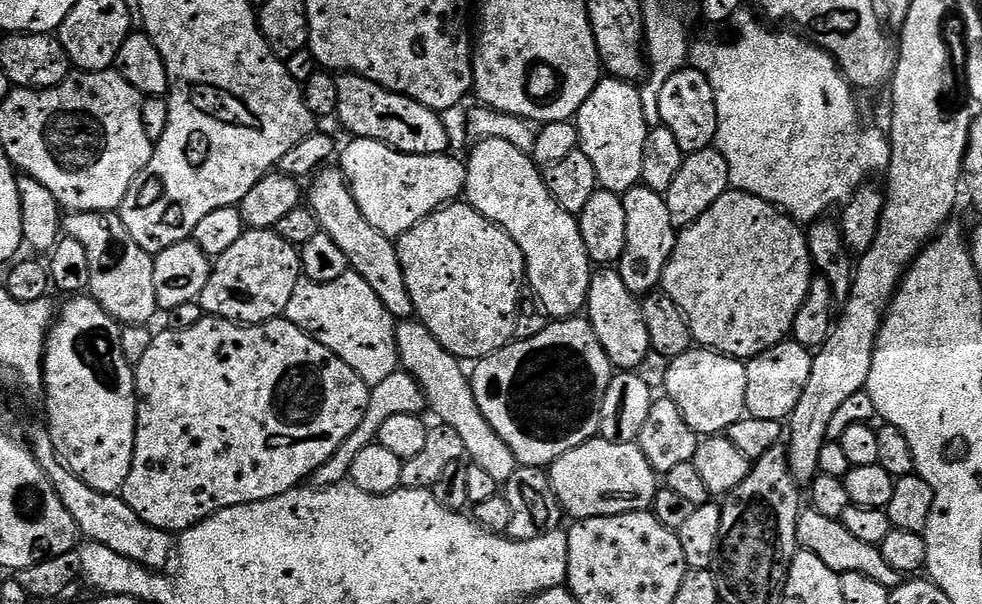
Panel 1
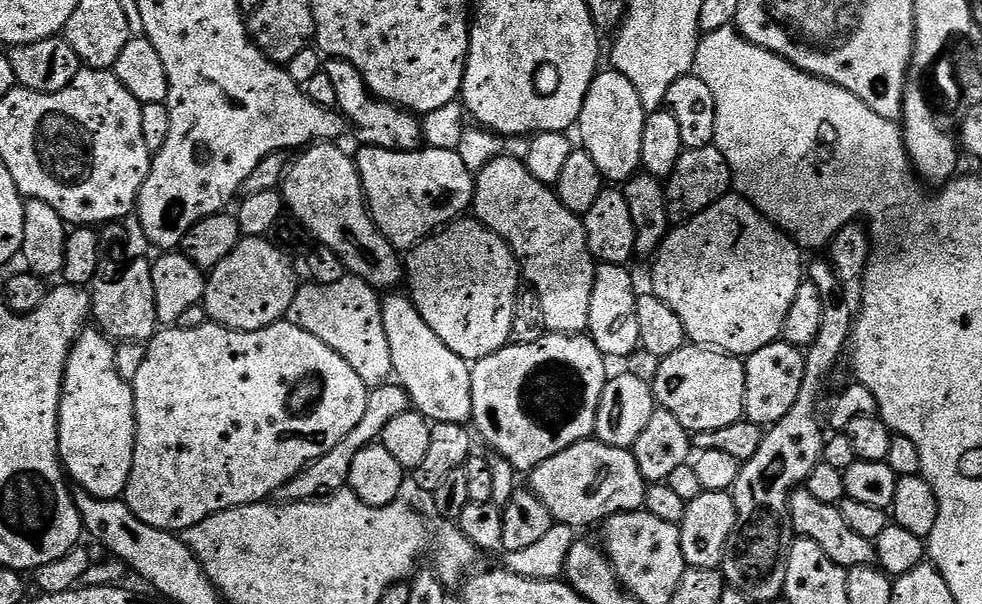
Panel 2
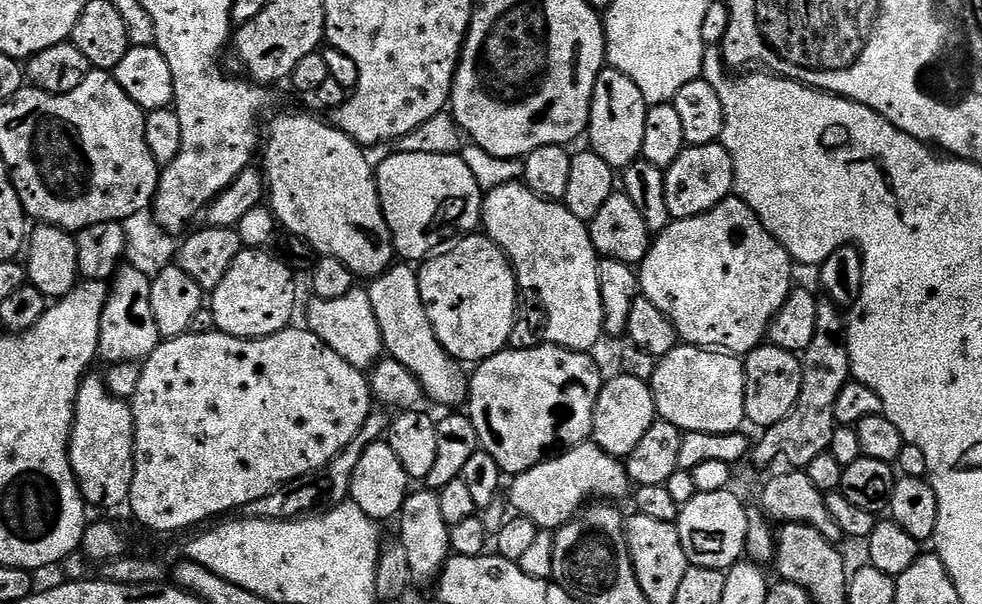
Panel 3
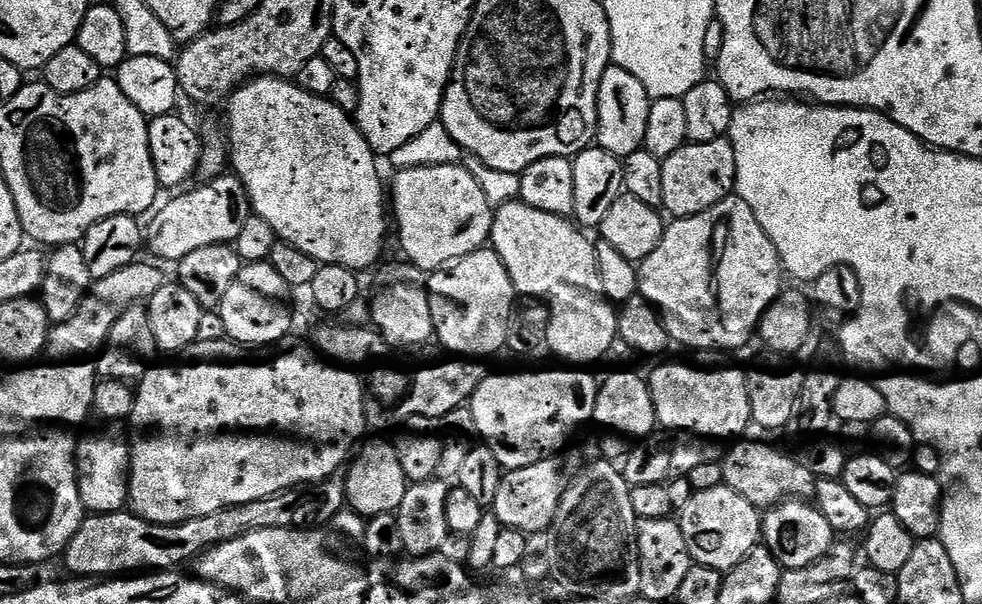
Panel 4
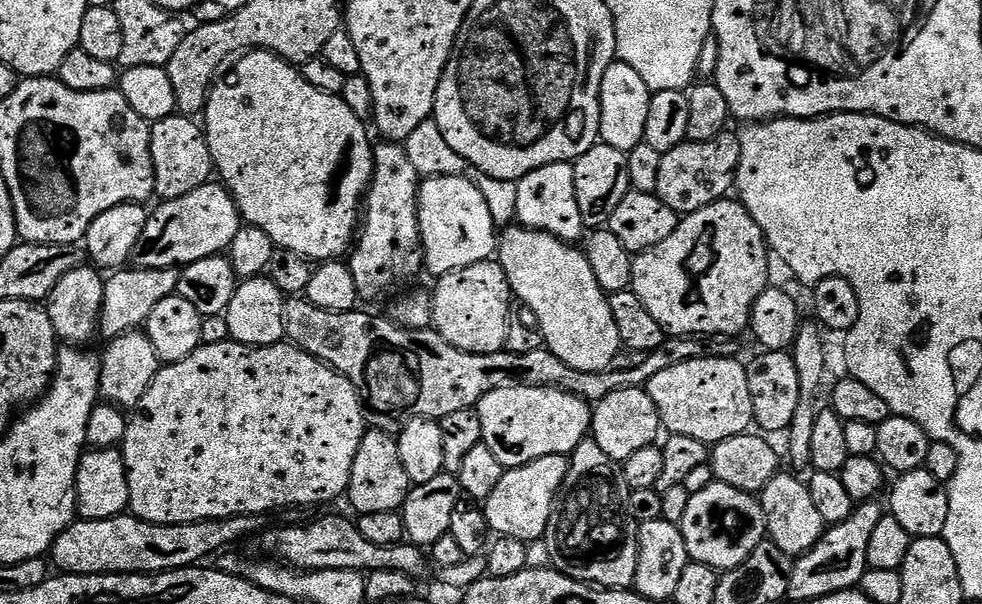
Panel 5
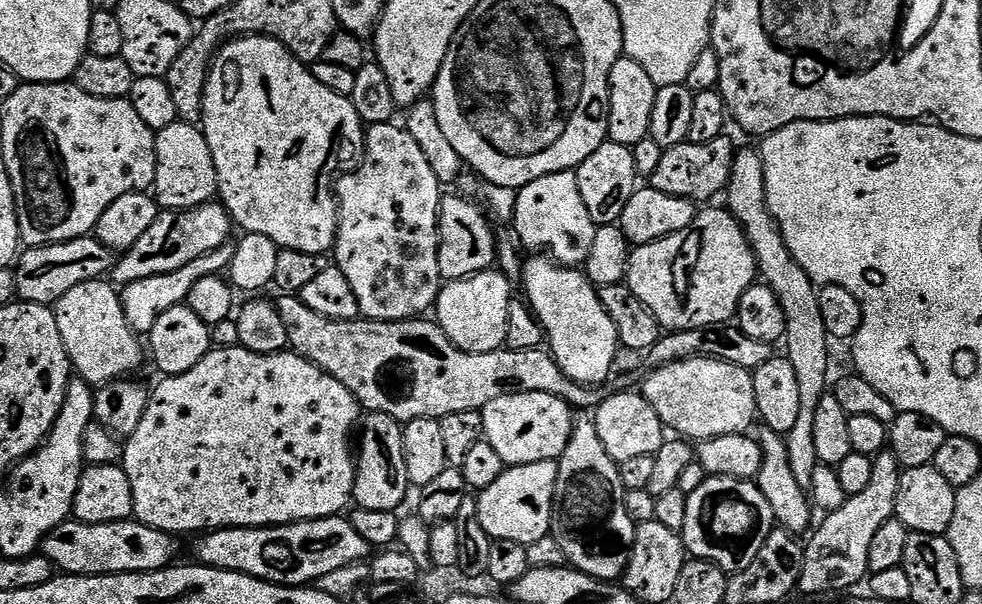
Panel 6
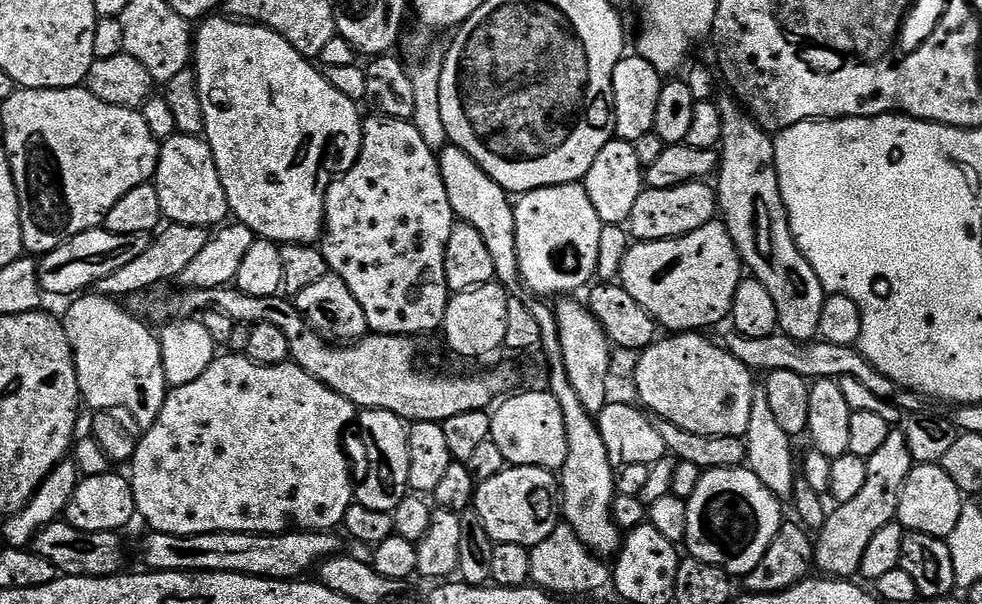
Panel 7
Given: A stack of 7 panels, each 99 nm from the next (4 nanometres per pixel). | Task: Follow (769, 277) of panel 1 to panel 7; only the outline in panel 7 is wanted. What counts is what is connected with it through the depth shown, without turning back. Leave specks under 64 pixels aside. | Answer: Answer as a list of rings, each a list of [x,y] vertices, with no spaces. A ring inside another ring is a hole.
[[[713,222],[673,240],[645,240],[629,247],[621,264],[619,283],[642,306],[661,329],[672,334],[708,330],[711,324],[720,324],[732,315],[734,294],[742,279],[742,261],[730,238],[728,227],[722,222]]]

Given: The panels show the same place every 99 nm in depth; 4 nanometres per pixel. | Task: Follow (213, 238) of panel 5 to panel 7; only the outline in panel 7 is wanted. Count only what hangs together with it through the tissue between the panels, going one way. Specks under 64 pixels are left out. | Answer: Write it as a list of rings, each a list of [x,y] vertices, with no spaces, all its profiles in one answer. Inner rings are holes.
[[[169,223],[155,233],[148,248],[142,250],[142,254],[138,254],[138,258],[134,258],[134,262],[130,262],[130,266],[122,266],[122,270],[98,281],[94,285],[95,291],[102,296],[127,298],[143,293],[145,290],[155,289],[162,285],[160,283],[163,280],[175,281],[182,274],[182,270],[186,270],[186,266],[190,266],[190,261],[202,251],[202,246],[208,244],[209,239],[210,232],[207,228]]]

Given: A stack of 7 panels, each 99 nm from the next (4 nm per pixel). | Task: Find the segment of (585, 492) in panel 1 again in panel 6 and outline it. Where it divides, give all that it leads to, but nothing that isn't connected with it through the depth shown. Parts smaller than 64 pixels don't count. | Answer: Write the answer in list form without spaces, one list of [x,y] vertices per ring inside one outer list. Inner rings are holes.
[[[554,460],[508,466],[498,482],[482,489],[476,502],[478,522],[482,522],[482,530],[486,530],[492,541],[506,538],[529,545],[551,533],[559,469],[559,463]]]

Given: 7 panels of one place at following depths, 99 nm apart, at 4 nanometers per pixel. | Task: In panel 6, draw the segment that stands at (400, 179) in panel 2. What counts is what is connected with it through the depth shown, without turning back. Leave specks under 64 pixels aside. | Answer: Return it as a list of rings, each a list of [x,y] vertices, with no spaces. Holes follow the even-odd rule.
[[[445,195],[441,199],[438,266],[445,281],[461,280],[479,272],[486,272],[496,264],[498,236],[492,233],[493,225],[485,209],[477,204],[471,204],[464,196]]]

